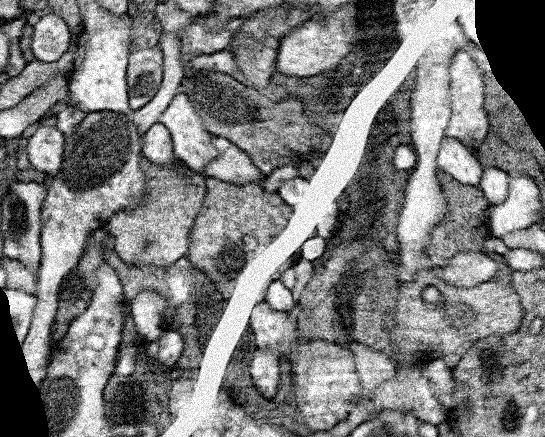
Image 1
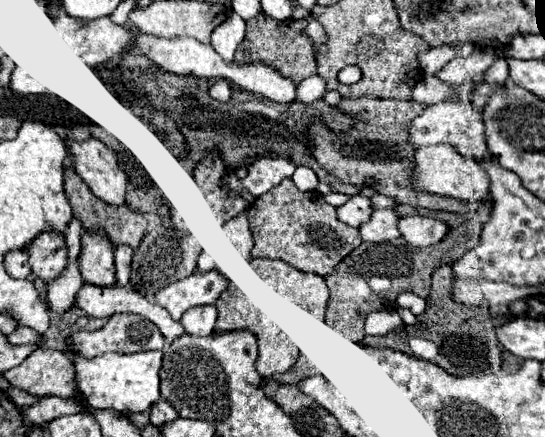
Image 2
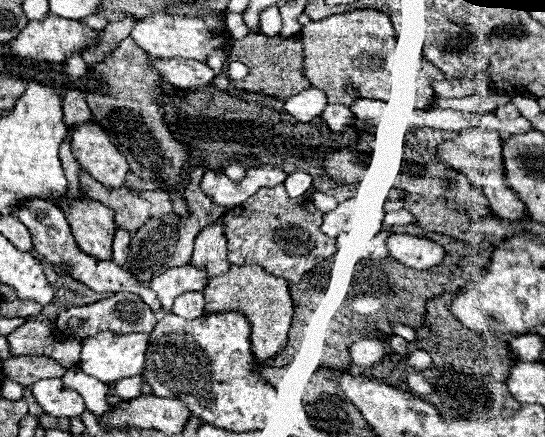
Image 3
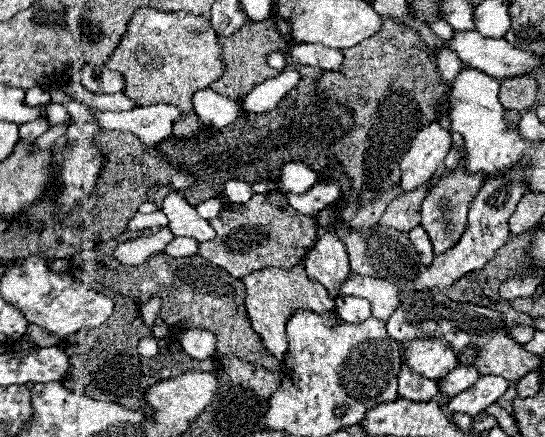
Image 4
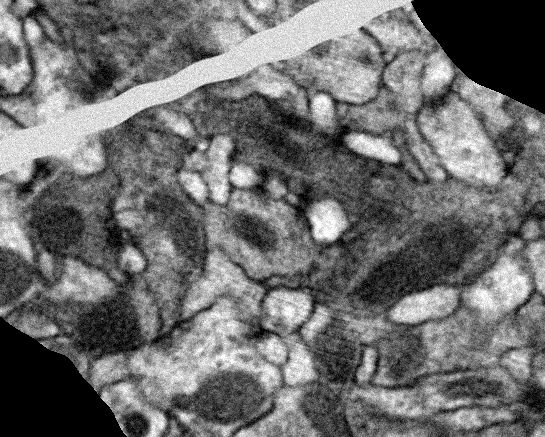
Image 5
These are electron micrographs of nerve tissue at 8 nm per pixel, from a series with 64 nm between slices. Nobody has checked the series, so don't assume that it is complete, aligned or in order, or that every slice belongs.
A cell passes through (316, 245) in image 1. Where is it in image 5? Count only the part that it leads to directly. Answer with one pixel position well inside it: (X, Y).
(275, 187)

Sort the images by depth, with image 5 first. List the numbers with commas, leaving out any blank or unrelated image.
5, 4, 3, 2, 1

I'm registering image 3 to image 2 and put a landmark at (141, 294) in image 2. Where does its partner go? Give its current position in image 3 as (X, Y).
(138, 276)

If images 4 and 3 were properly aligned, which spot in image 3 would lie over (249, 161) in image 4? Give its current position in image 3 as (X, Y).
(283, 152)

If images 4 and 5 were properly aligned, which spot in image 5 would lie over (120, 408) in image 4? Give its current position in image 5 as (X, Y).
(30, 248)

